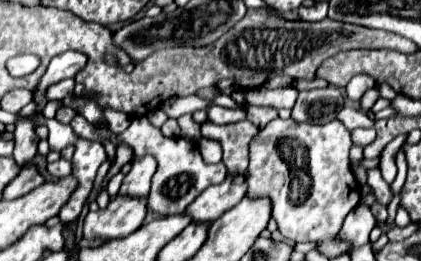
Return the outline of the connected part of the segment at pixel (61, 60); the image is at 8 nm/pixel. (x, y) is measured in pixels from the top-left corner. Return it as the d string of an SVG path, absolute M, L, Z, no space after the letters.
M68 50L68 52L62 52L60 56L54 56L46 68L46 74L42 76L36 92L34 92L34 100L38 102L38 110L44 108L46 104L46 98L44 98L44 90L48 88L48 84L54 84L54 82L60 82L64 78L74 78L82 68L86 66L86 54L82 52L76 52L76 50Z

